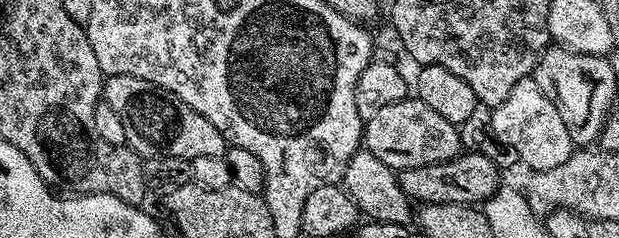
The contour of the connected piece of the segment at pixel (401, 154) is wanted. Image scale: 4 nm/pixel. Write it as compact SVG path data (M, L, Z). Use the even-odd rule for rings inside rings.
M415 96L398 100L398 104L386 104L386 108L366 119L362 146L378 156L378 160L382 160L382 164L386 164L394 172L446 162L462 150L457 126L450 124L450 120L443 116L438 116L434 108L422 104L422 100Z

